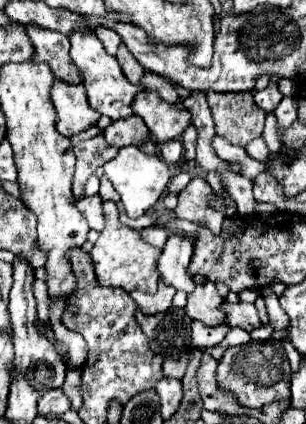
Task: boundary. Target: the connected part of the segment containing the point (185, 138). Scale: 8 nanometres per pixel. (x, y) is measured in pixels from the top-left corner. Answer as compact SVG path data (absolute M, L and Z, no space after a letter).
M189 125L185 129L185 133L181 135L181 143L185 147L185 157L187 159L193 159L195 157L195 145L197 145L197 131L193 125Z

